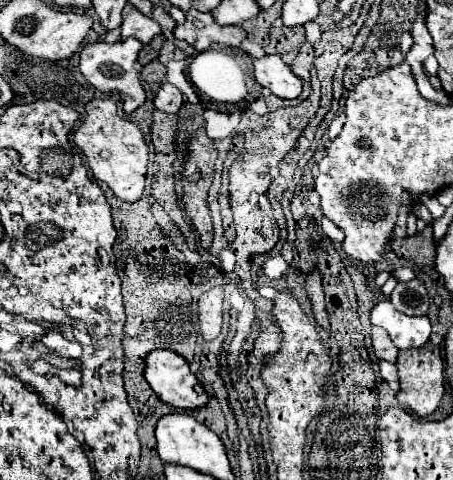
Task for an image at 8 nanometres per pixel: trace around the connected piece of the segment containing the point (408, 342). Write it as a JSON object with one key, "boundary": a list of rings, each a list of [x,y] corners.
{"boundary":[[[380,301],[370,315],[370,323],[382,327],[398,349],[420,347],[430,339],[428,317],[408,317],[394,309],[390,301]]]}

